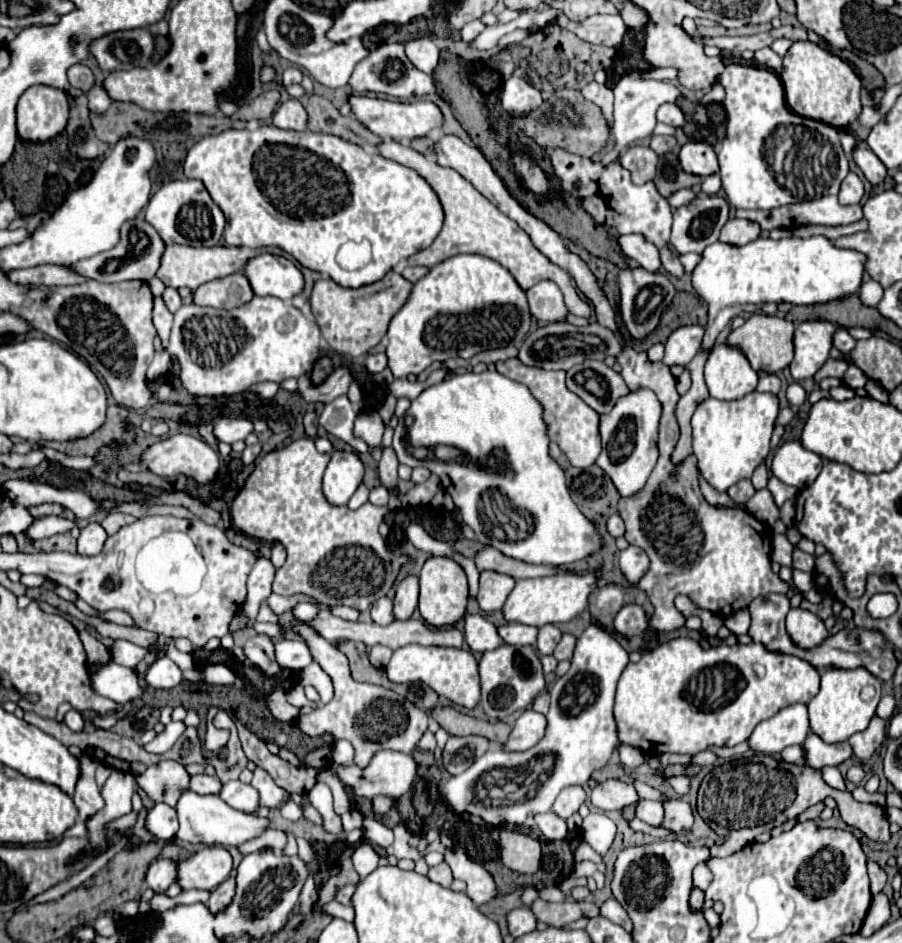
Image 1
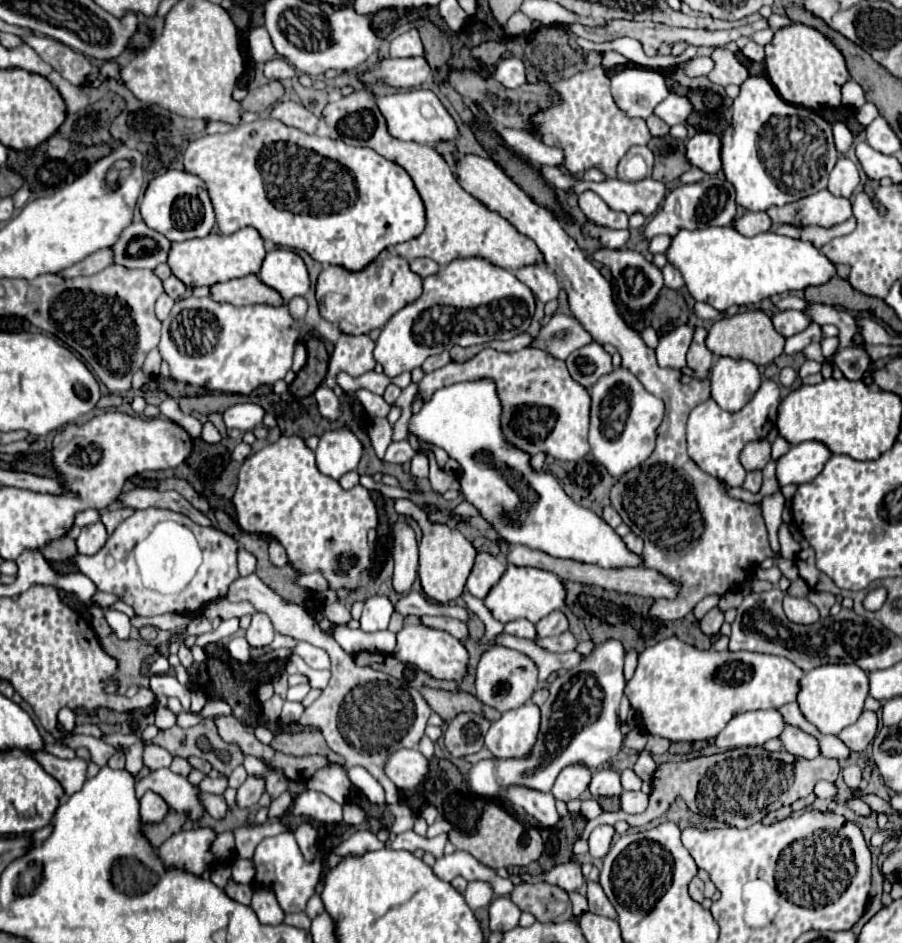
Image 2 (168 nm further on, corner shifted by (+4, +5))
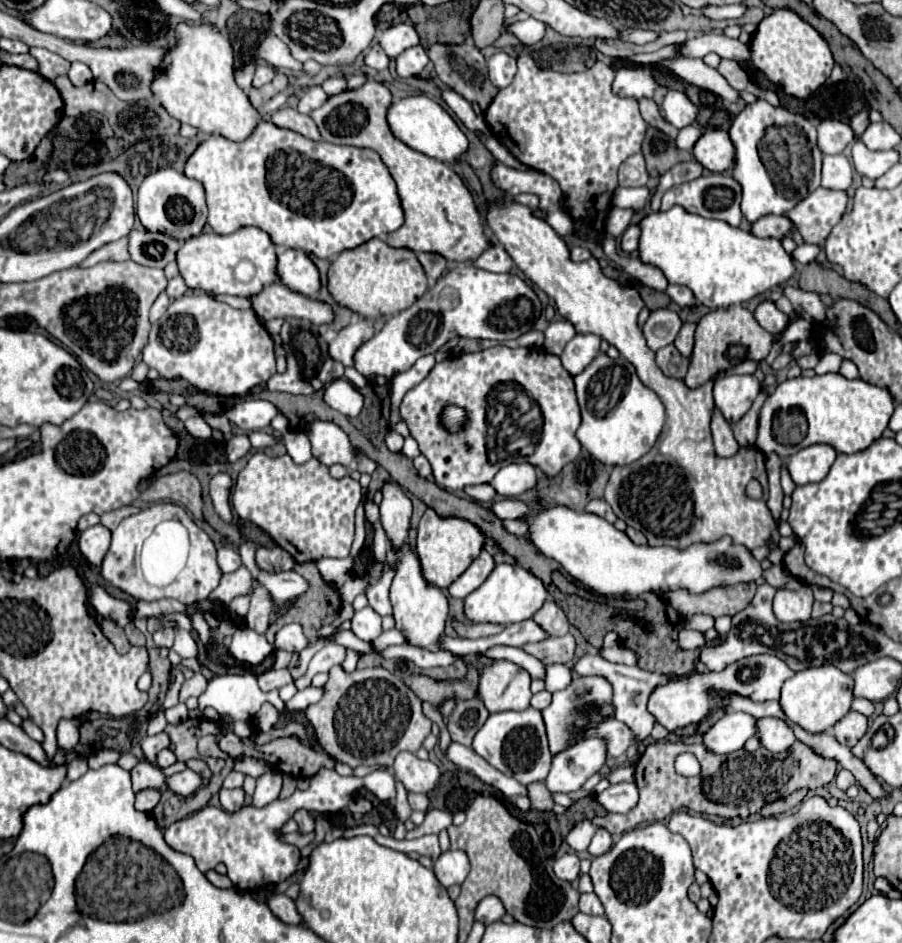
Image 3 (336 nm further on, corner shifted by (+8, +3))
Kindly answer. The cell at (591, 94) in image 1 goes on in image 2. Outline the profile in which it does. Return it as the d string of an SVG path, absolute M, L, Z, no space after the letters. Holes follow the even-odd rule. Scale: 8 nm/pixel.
M581 72L569 80L551 84L559 92L561 104L555 104L547 112L533 116L533 122L539 124L543 134L543 144L559 146L565 150L565 168L571 174L601 168L607 178L615 176L615 168L625 152L635 144L647 144L651 134L645 120L627 118L617 106L609 92L609 78L605 72Z

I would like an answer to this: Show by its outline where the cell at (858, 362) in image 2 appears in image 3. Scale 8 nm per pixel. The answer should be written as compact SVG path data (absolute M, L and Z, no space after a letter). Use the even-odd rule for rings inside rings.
M823 354L819 358L819 364L815 366L815 374L827 374L827 372L837 372L841 366L843 358L837 354Z

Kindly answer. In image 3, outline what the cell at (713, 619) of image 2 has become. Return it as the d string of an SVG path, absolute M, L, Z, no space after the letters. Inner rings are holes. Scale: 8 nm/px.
M681 630L679 632L679 648L683 650L695 650L705 644L705 638L697 630Z

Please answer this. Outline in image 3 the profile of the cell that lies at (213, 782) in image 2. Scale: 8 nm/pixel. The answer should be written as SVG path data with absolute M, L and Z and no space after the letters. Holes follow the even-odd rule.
M185 768L179 774L167 776L167 788L175 794L181 794L181 796L193 794L199 786L201 786L201 776L195 774L193 770L189 770L189 768Z

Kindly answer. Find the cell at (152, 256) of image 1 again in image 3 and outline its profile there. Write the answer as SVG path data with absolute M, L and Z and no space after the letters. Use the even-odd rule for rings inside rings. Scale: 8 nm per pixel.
M131 230L129 254L135 262L151 268L165 268L175 260L175 252L181 248L179 240L149 230Z

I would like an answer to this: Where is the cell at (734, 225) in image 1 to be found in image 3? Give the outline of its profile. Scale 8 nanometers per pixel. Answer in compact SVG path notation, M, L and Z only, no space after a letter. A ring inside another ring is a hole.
M763 216L753 224L753 234L759 238L777 238L783 240L789 232L795 230L795 224L787 220L787 216Z

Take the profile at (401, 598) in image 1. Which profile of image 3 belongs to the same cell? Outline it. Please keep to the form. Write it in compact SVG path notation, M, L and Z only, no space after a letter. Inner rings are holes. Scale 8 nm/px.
M387 480L381 492L383 492L383 500L379 504L381 524L387 532L387 538L395 546L401 546L407 540L407 530L411 520L411 500L405 494L405 490L393 480Z

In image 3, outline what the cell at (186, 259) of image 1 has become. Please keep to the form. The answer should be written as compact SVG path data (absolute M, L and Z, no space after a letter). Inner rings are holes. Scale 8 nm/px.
M253 226L239 228L237 232L227 234L227 236L219 236L219 234L193 236L185 240L181 250L177 252L177 264L179 264L179 272L185 284L189 288L203 290L207 294L231 294L231 296L253 298L267 284L279 282L279 274L275 272L275 264L277 264L275 244L267 232ZM243 260L247 260L253 266L253 272L249 272L249 276L241 280L235 268Z

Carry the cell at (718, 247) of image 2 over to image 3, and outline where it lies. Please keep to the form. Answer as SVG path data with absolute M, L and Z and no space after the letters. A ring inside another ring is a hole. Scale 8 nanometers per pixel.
M679 206L667 212L649 212L641 218L639 230L639 260L657 266L671 284L687 286L697 302L711 310L743 304L795 274L793 258L783 250L779 240L757 238L743 228L695 216Z

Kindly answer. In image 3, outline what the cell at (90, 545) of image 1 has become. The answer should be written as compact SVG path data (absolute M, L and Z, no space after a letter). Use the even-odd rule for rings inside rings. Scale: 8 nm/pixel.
M97 524L79 534L79 550L93 566L101 566L103 556L107 554L109 548L109 540L111 540L109 528Z

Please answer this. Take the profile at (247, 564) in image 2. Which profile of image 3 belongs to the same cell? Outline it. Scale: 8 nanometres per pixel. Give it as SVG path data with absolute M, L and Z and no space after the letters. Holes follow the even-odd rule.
M221 546L217 550L217 564L219 564L221 572L233 572L233 570L237 570L241 566L241 558L239 558L235 548Z

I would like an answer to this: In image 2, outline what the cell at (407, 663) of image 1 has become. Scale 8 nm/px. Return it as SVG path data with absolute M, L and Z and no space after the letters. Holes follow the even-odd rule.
M417 616L405 618L405 628L397 634L397 646L393 650L393 656L401 664L417 666L419 670L423 670L425 674L429 674L435 680L453 680L453 682L461 684L467 676L467 670L469 670L467 648L457 638L453 638L451 634L423 626Z

